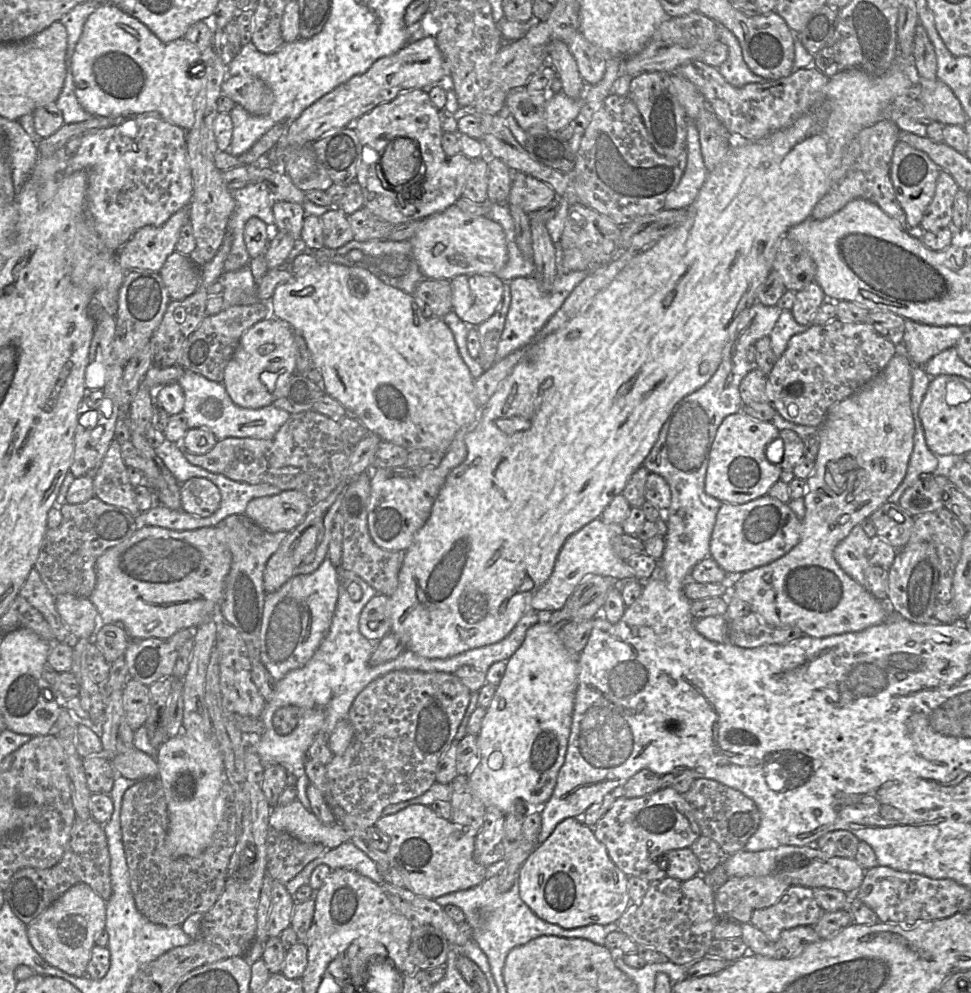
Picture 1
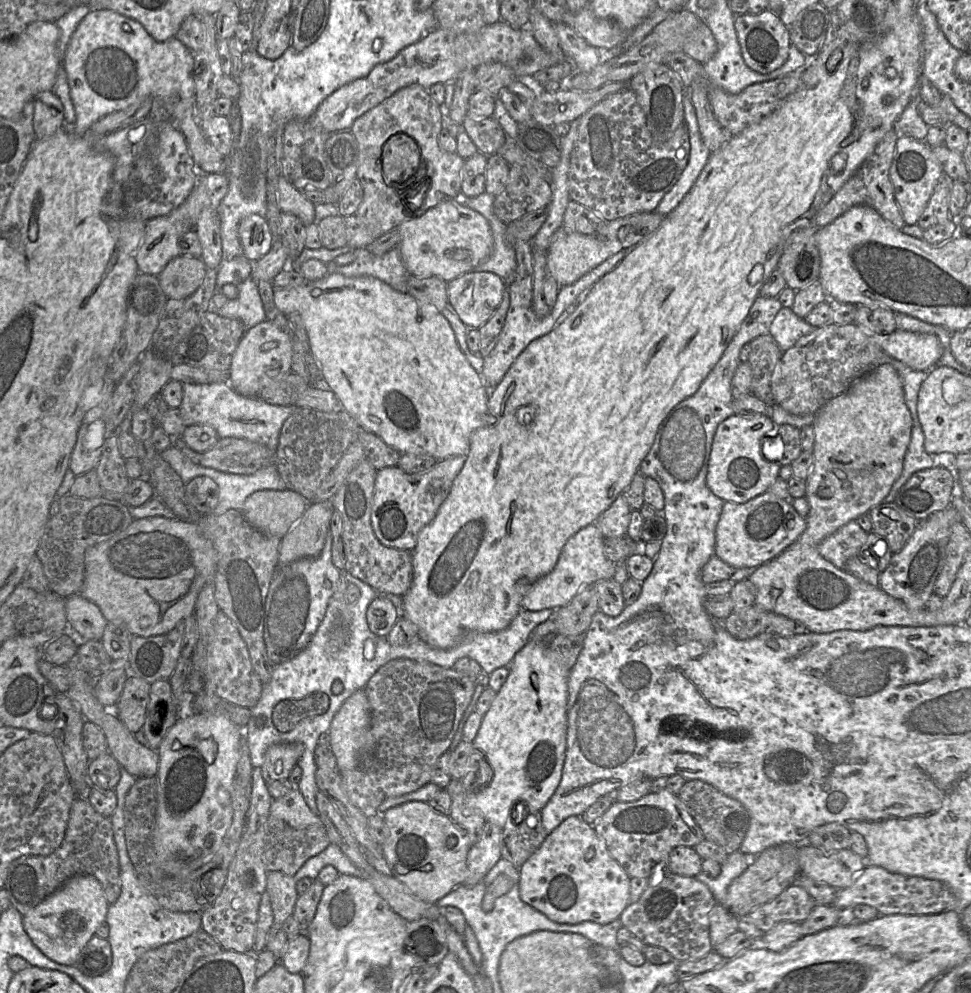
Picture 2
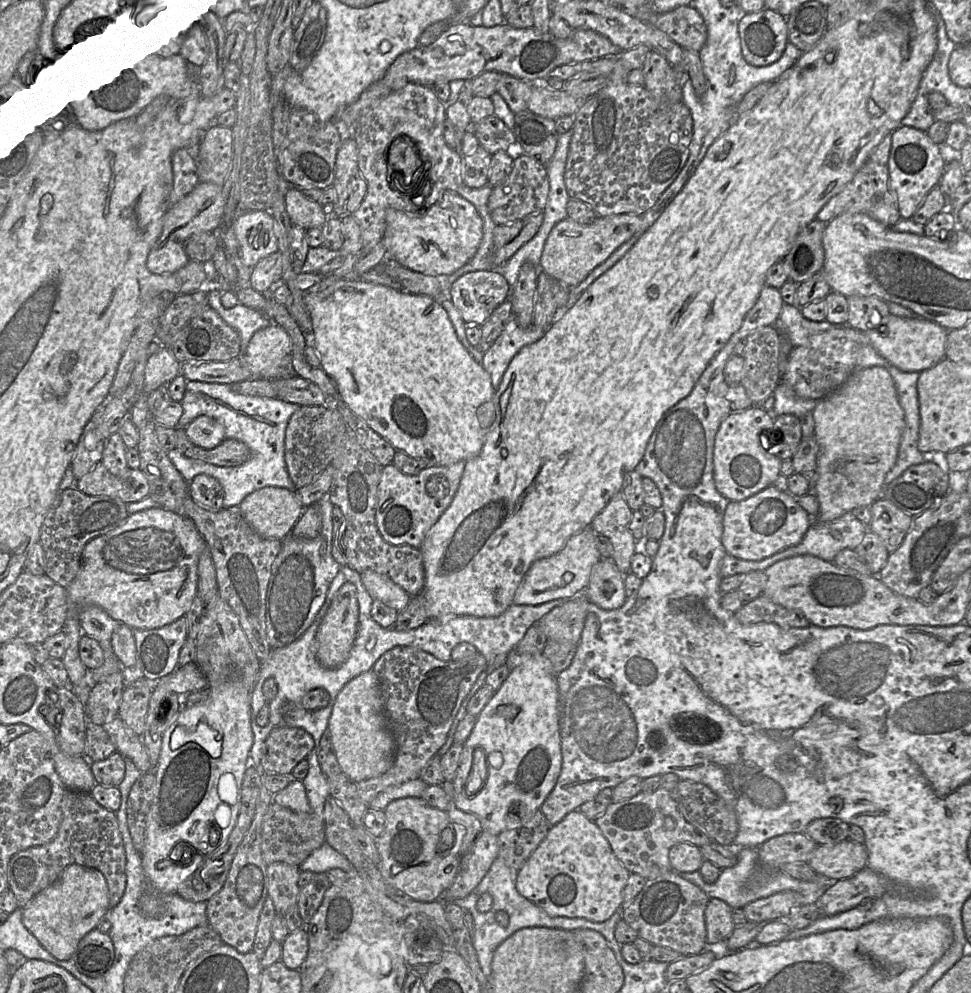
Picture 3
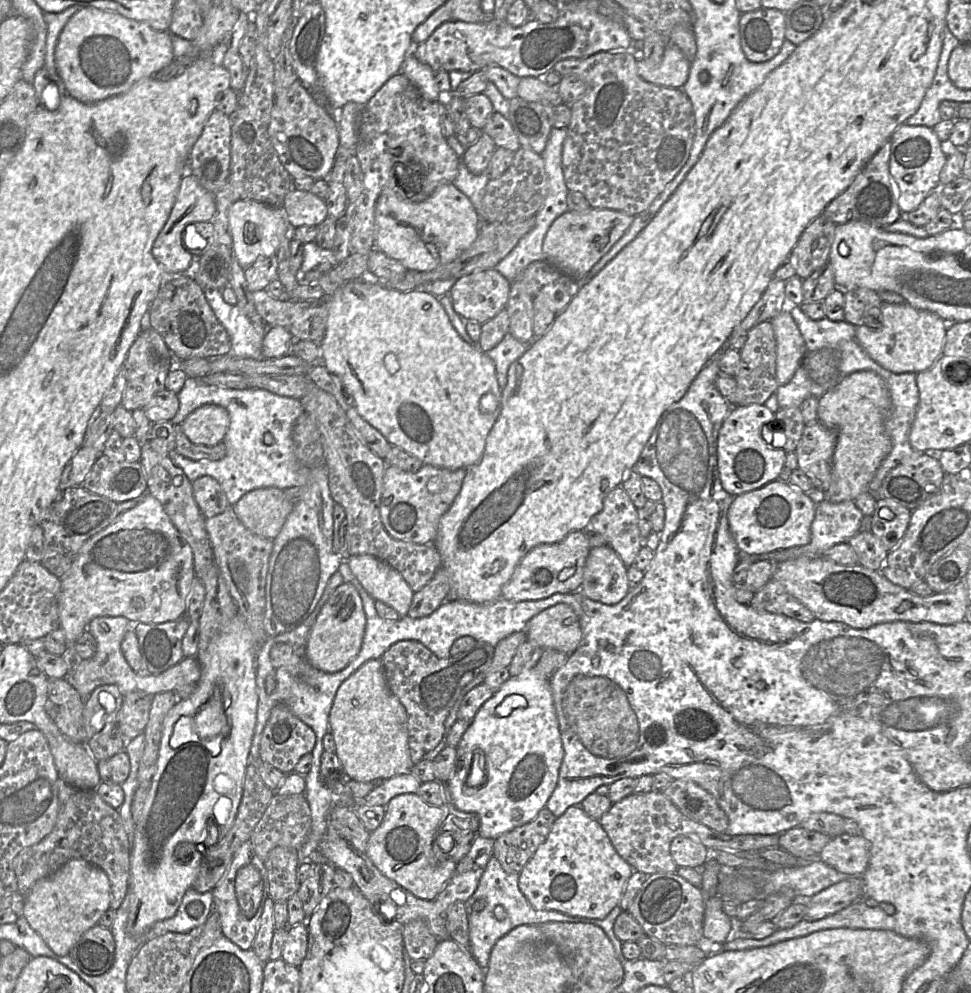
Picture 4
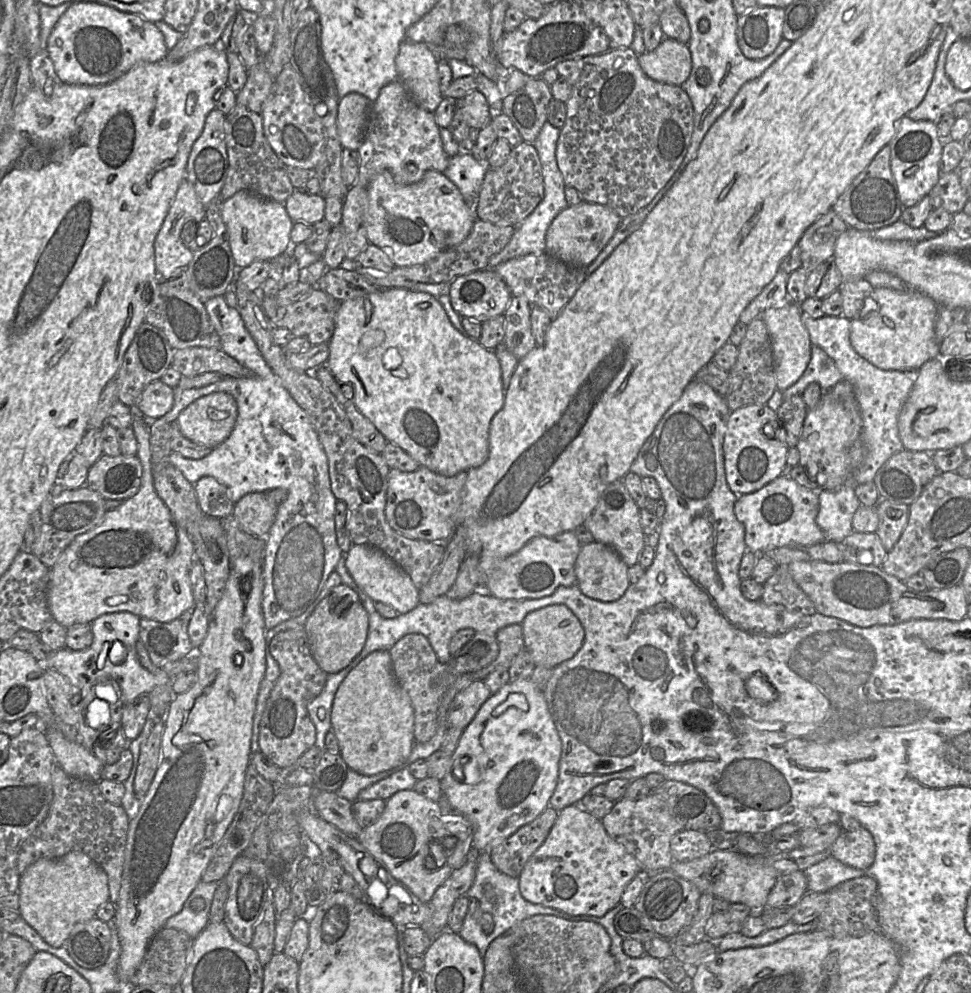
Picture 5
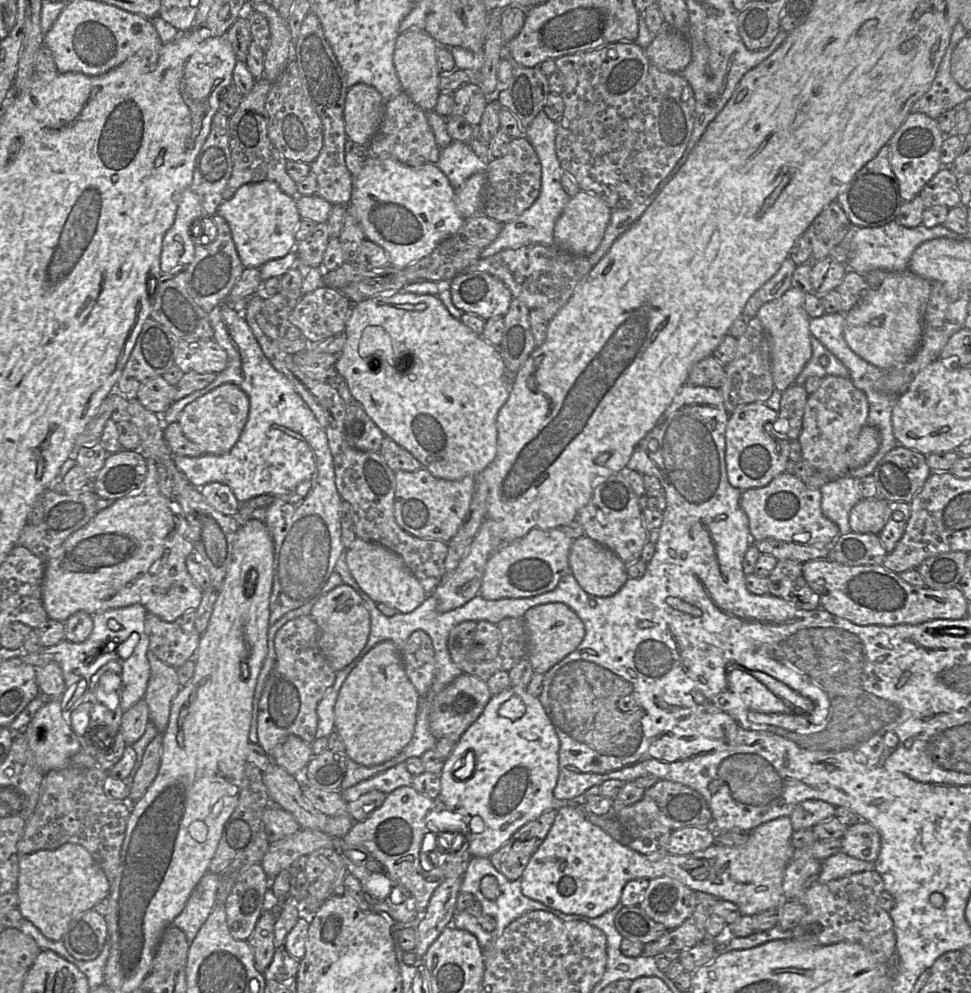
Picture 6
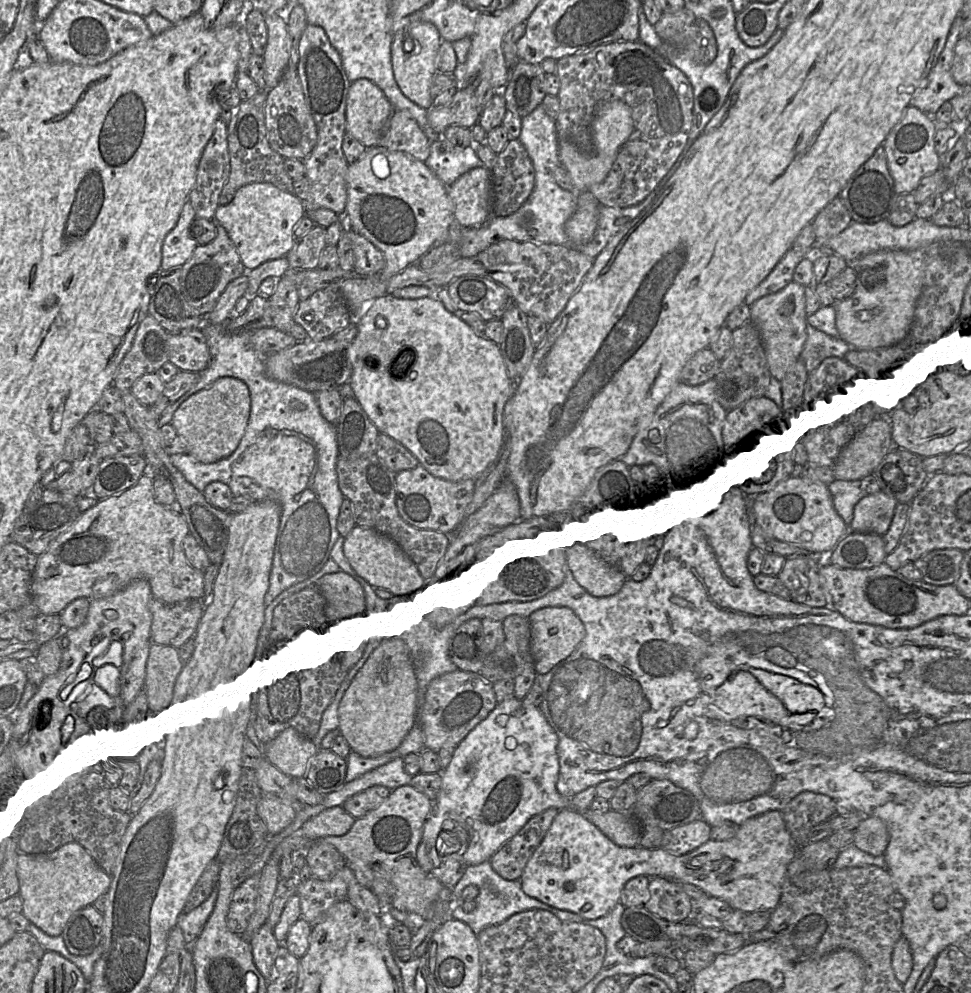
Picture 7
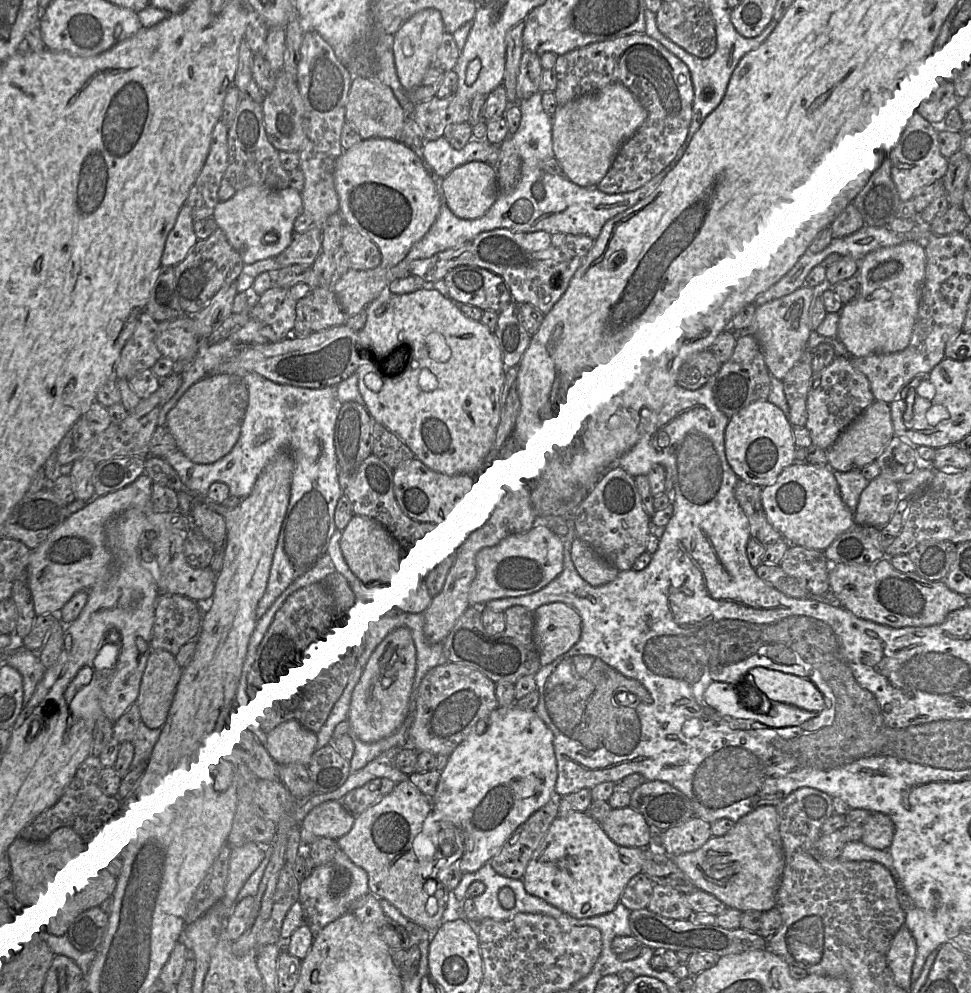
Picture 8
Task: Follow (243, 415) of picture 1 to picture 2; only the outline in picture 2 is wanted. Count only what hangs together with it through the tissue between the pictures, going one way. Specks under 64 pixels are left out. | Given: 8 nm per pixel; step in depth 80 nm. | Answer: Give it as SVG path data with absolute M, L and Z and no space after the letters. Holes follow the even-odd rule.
M228 382L209 384L182 383L183 399L180 405L184 427L206 424L214 428L220 438L235 437L265 445L275 451L281 428L295 406L273 405L259 398L237 393Z

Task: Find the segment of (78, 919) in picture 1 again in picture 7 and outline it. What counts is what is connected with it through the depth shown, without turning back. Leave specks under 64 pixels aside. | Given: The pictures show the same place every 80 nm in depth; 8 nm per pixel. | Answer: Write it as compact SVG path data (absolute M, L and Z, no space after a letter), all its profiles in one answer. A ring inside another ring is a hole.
M77 840L67 841L52 851L19 851L17 865L21 909L50 936L60 936L69 918L79 909L93 905L111 884L111 876Z

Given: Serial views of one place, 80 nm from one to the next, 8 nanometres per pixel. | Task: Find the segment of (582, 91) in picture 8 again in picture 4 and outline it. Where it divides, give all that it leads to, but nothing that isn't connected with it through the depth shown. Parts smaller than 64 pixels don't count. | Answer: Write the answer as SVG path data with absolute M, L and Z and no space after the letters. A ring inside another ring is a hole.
M634 50L600 52L583 59L565 59L556 63L553 71L560 76L575 75L586 84L584 94L570 106L571 120L567 127L562 150L562 167L568 190L581 193L592 208L611 209L635 216L646 210L665 186L679 173L686 163L695 136L693 106L682 89L669 88L643 80L637 73L637 59Z

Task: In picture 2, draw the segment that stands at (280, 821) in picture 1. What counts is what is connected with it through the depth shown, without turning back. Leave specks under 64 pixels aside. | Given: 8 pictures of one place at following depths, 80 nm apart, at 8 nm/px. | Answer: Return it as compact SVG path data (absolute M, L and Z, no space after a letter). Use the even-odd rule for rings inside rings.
M298 787L281 798L273 799L270 815L296 829L322 824L320 817L310 810Z

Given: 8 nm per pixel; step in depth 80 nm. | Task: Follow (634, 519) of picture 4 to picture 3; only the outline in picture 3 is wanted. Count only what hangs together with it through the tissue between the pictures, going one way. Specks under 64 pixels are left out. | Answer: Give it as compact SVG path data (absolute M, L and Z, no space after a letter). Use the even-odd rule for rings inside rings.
M621 491L610 499L590 525L597 534L610 539L613 545L612 560L623 574L630 572L631 559L636 552L636 539L629 527L632 515L633 510Z

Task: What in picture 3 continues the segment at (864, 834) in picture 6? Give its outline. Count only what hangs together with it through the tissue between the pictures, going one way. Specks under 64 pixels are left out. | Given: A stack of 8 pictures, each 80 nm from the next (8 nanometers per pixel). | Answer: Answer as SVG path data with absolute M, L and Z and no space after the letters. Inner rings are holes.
M849 838L836 844L818 845L808 860L818 875L839 881L855 875L867 866L864 844Z

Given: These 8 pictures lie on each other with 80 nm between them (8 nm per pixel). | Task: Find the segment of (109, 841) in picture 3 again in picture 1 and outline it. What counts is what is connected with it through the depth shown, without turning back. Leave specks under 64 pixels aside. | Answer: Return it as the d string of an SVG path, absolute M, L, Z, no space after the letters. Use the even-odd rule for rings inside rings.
M76 818L71 838L62 859L53 867L39 869L25 867L17 870L6 885L6 900L15 915L29 924L43 913L69 888L78 883L88 884L105 901L111 897L109 840L105 826L93 818Z

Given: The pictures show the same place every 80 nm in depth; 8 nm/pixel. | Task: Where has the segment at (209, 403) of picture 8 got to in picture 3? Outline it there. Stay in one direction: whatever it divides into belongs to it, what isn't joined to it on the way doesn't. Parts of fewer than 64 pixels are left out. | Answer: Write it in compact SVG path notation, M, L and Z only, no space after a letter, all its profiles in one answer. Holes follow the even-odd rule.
M206 415L196 417L184 430L191 443L207 450L215 448L226 439L223 425Z

